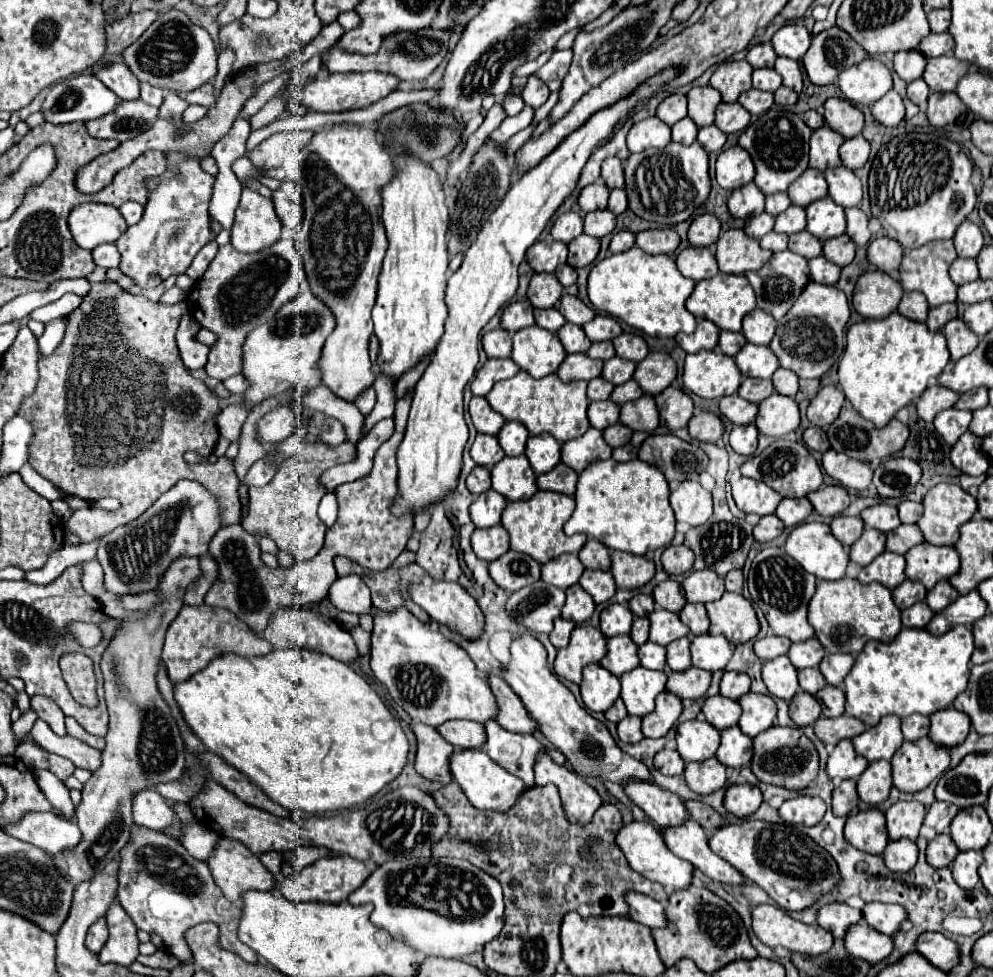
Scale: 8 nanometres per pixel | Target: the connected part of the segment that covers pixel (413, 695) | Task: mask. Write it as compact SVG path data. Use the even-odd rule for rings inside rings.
M400 607L398 611L386 613L376 611L374 615L374 631L372 631L372 651L370 651L370 667L380 683L386 685L392 699L412 717L416 723L424 723L430 727L440 727L442 723L450 719L468 719L476 723L486 723L490 719L496 719L498 705L496 697L488 685L486 679L482 679L476 671L474 661L466 655L462 647L448 641L436 625L424 625L420 623L406 607Z

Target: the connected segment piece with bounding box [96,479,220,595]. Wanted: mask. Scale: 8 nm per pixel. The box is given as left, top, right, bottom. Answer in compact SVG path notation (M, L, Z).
M180 481L146 513L100 539L96 559L104 569L104 585L116 595L154 591L170 563L178 557L200 557L220 529L218 503L200 483Z

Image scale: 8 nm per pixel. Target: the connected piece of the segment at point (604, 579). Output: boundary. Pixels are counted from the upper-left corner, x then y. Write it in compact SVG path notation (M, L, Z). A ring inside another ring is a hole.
M586 569L578 581L586 593L592 595L594 603L606 603L616 593L614 577L608 571L590 571Z

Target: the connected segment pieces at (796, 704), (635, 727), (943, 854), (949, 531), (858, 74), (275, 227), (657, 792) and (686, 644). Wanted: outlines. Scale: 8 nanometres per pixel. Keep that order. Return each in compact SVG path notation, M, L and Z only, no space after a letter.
M798 691L796 697L790 701L790 717L798 727L812 725L820 717L820 703L814 695L806 691Z
M626 717L618 723L618 737L620 741L624 743L638 743L644 735L642 735L642 729L640 729L640 717Z
M946 833L936 835L936 837L928 843L928 849L926 849L926 861L928 861L932 867L936 867L936 865L948 867L948 865L954 861L956 855L958 855L958 847L954 845L952 837L946 835Z
M938 483L922 499L924 515L918 527L932 545L954 545L960 537L958 527L976 513L976 499L960 485Z
M864 59L838 77L838 87L854 105L872 105L892 89L892 75L878 59Z
M244 187L232 225L234 249L254 253L262 247L270 247L270 243L280 239L280 227L282 223L272 207L272 201L262 197L258 191Z
M626 783L624 791L658 827L678 827L688 819L684 801L658 785Z
M682 637L666 647L666 665L672 671L686 671L690 663L690 639Z

